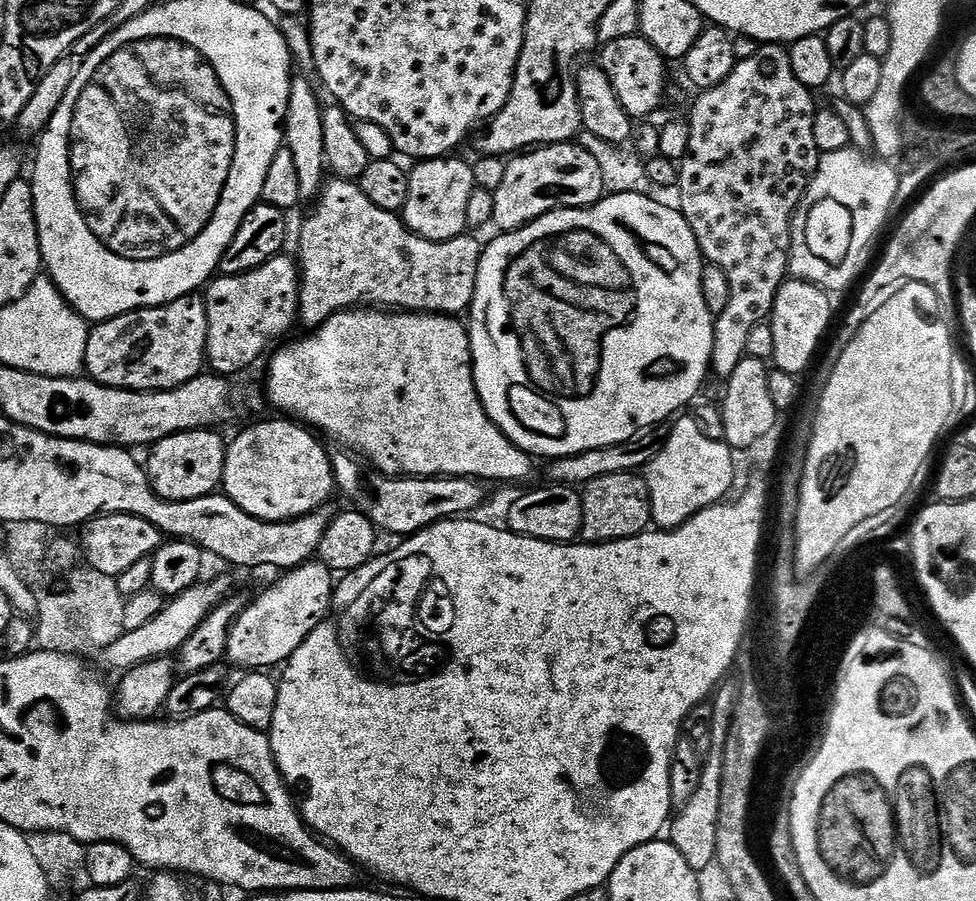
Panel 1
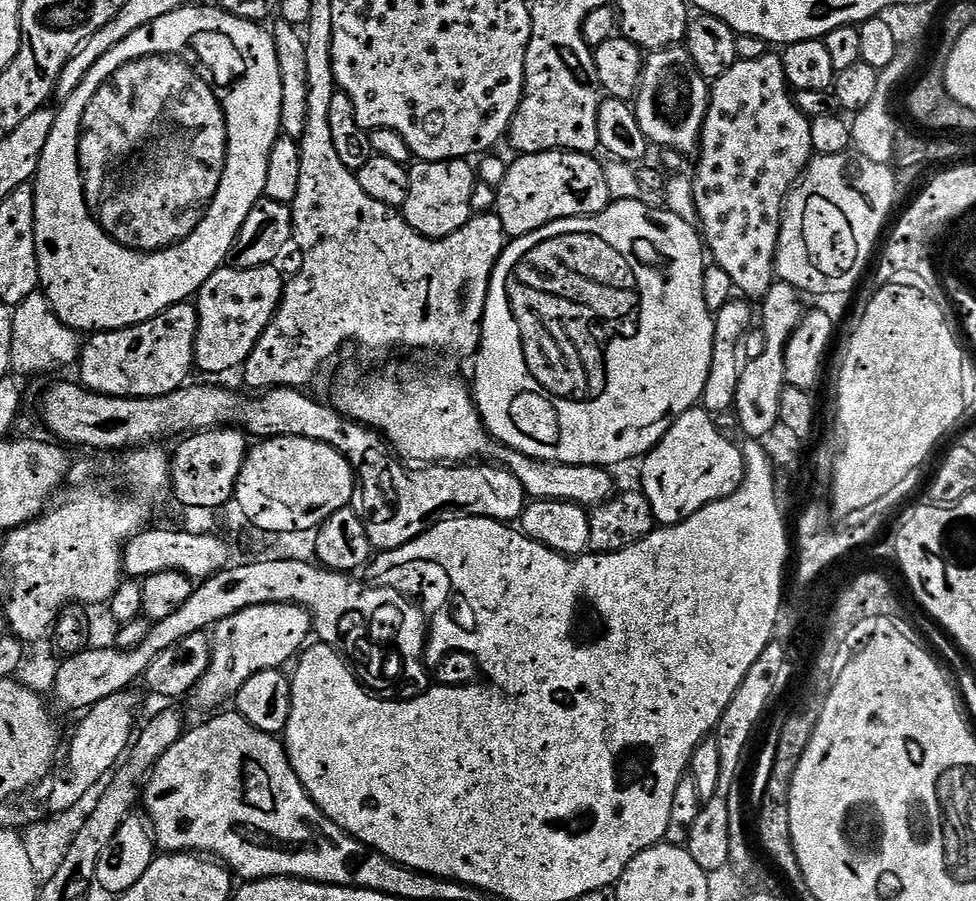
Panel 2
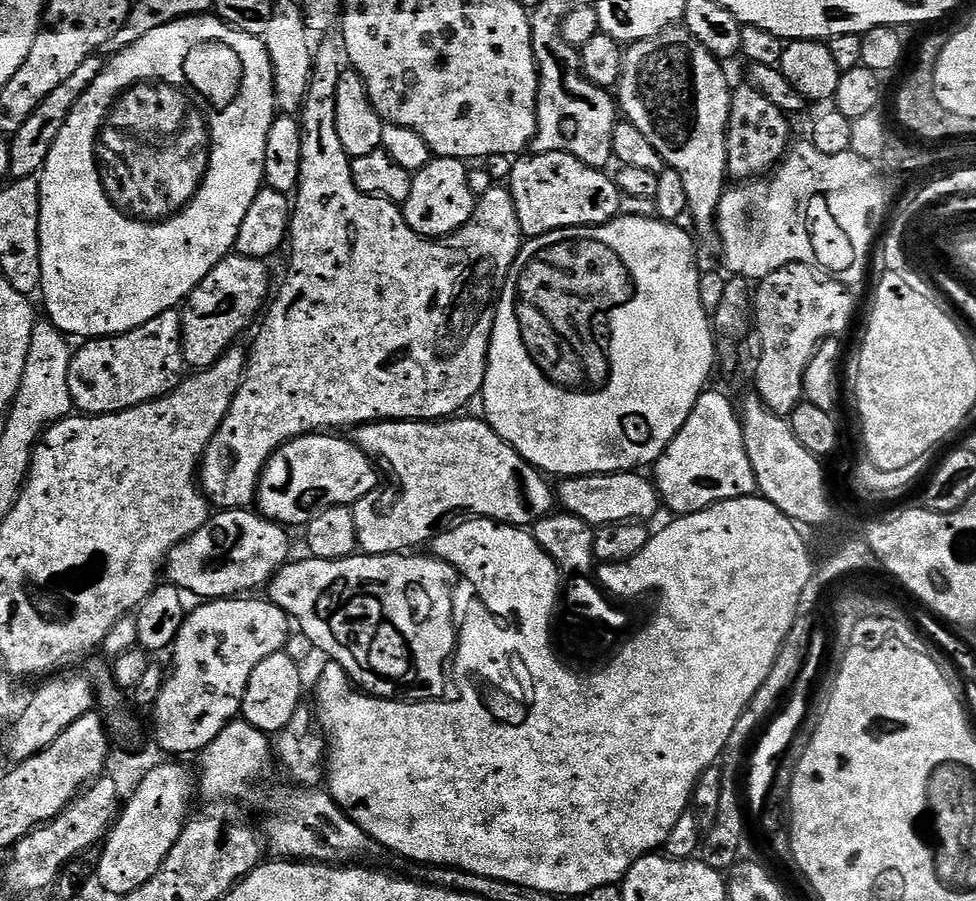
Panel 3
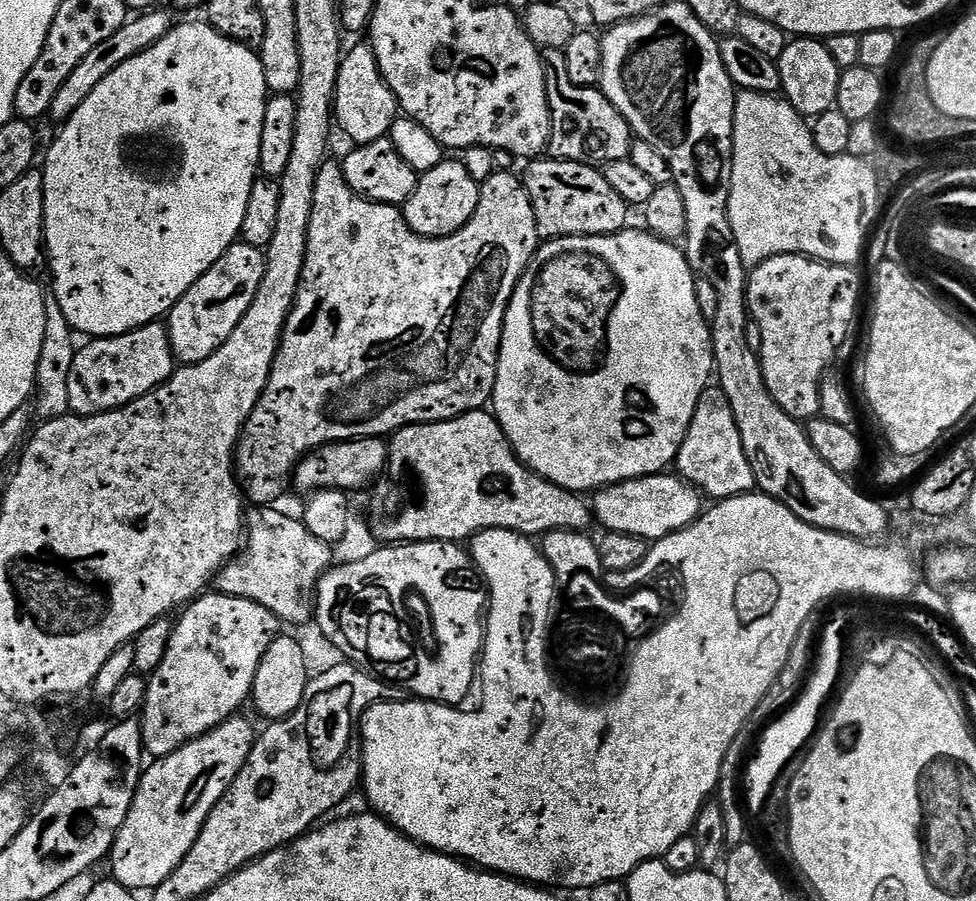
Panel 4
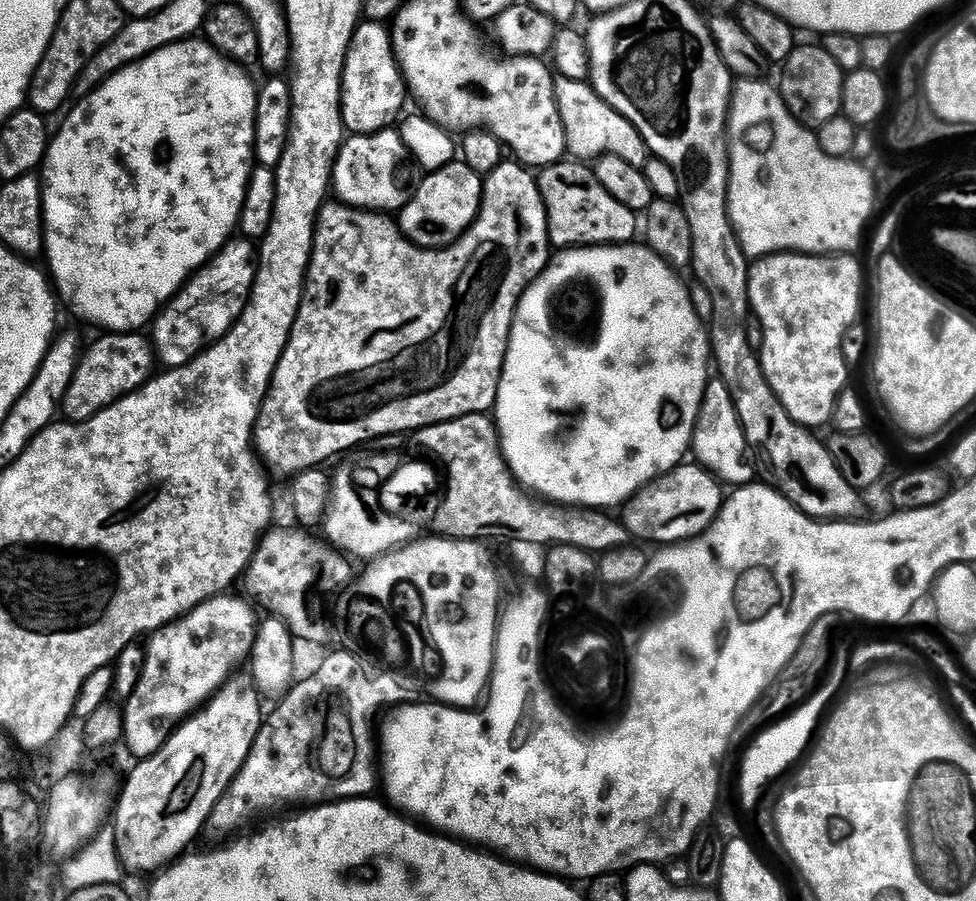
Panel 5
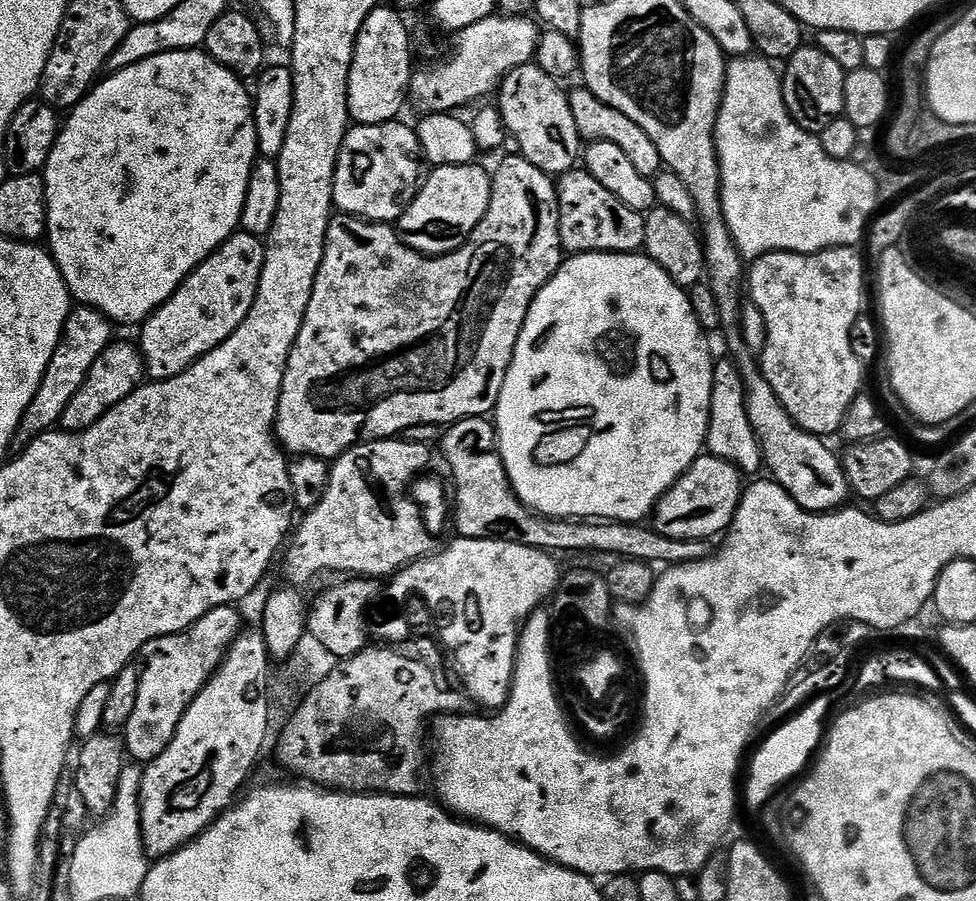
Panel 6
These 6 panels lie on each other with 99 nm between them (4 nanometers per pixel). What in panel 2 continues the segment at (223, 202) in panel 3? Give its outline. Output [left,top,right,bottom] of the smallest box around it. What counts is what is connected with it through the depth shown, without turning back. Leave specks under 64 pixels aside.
[34,6,282,334]

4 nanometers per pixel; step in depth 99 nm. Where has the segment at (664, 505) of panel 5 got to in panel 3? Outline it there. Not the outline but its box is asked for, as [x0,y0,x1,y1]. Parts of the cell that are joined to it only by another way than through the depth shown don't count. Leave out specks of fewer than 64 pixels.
[558,470,662,529]

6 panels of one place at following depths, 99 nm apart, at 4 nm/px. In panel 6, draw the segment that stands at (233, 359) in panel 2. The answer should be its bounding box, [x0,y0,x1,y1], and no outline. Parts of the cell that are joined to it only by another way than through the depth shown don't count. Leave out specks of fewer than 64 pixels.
[138,230,265,381]

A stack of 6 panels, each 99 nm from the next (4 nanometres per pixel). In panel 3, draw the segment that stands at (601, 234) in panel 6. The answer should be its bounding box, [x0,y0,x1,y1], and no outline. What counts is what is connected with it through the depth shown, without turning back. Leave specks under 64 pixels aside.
[506,152,622,237]

